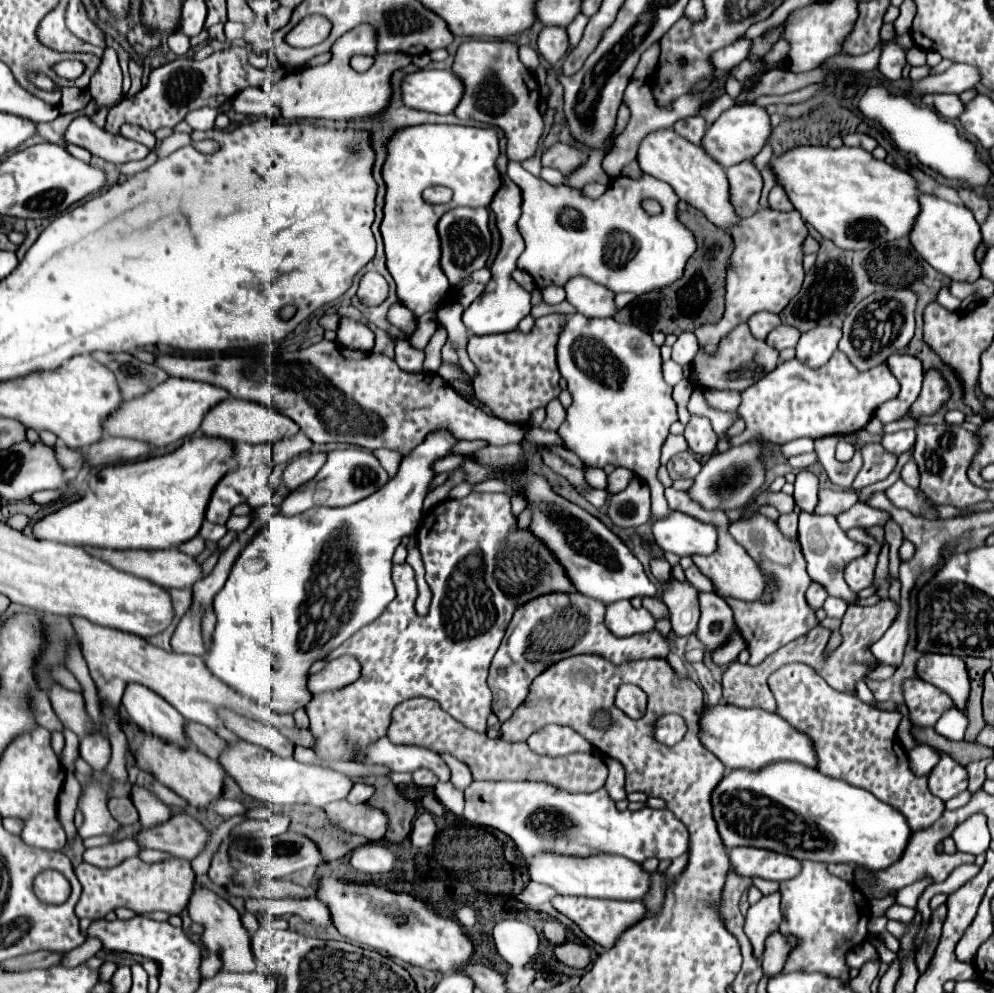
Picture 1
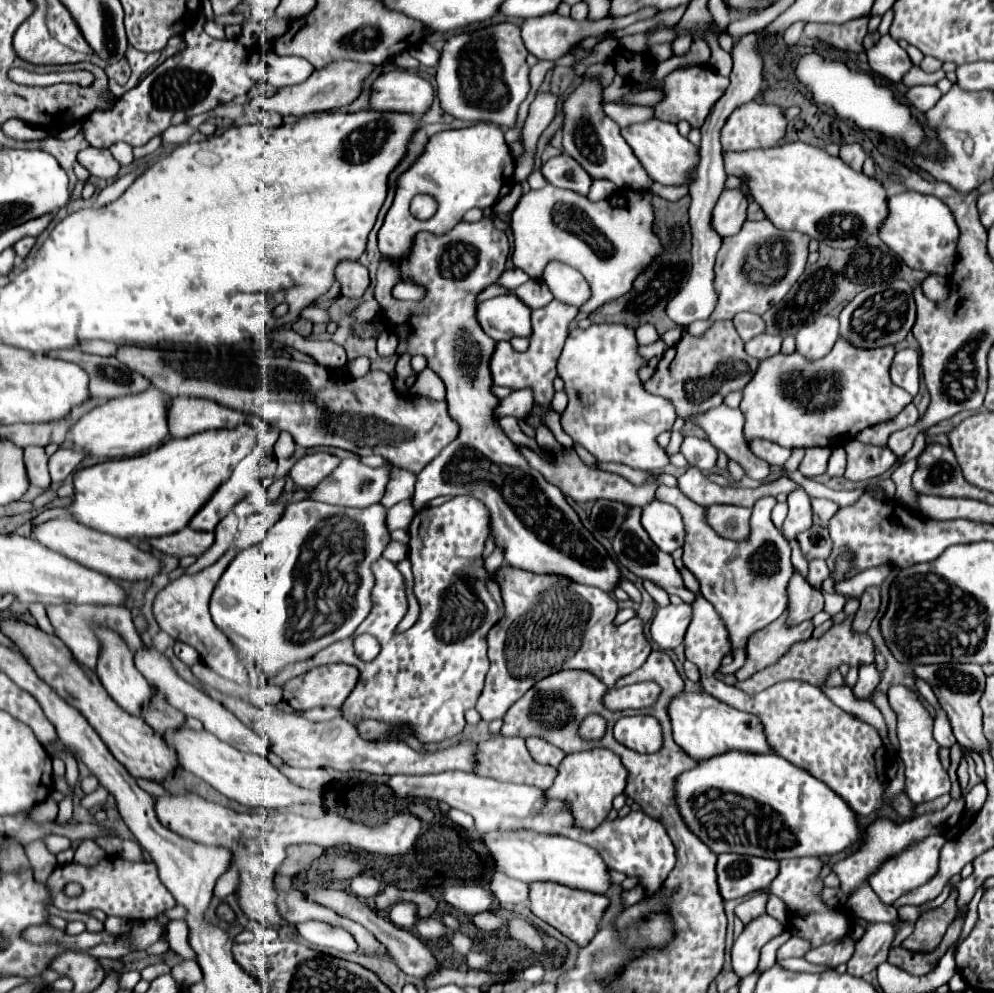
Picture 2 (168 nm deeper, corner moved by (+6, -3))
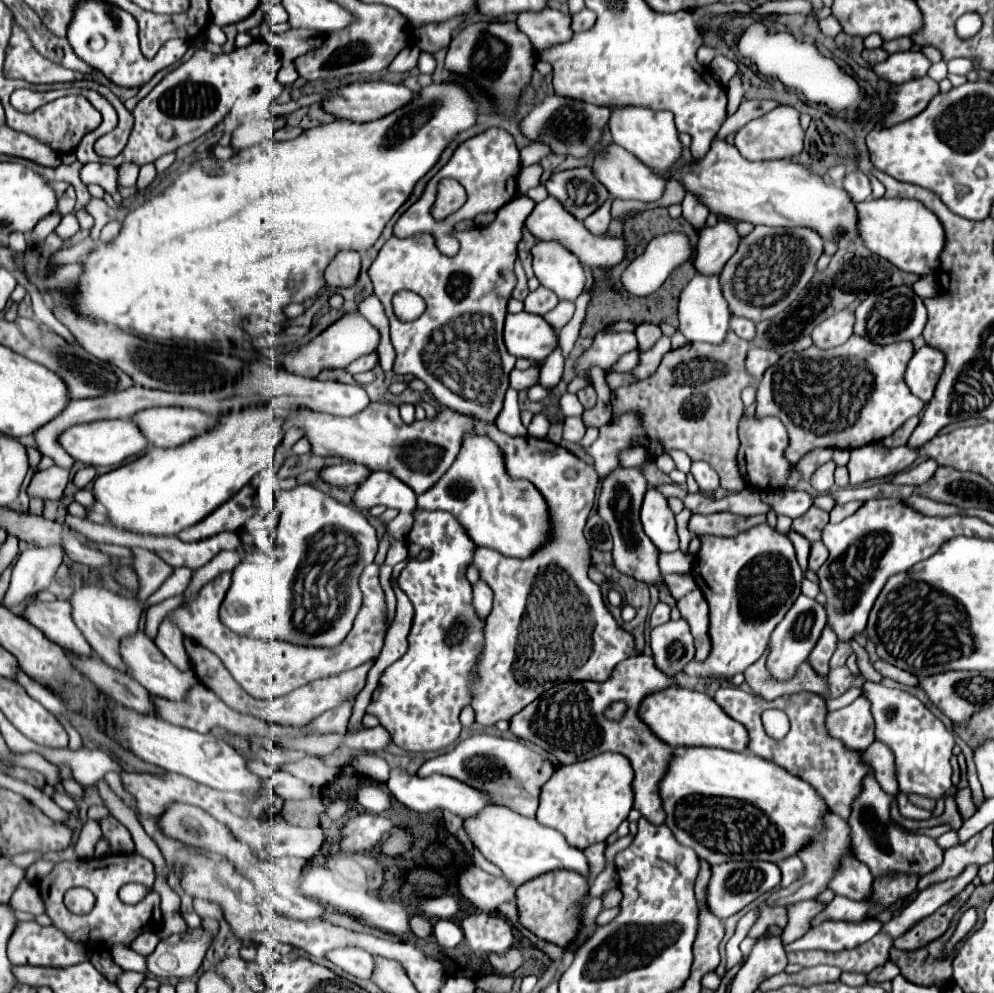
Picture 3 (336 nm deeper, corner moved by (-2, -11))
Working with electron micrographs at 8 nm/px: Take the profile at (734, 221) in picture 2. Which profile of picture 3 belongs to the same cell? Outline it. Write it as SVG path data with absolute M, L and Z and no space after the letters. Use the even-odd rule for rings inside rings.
M720 217L714 227L706 227L700 233L700 241L696 247L694 267L698 273L720 273L724 263L736 253L740 243L740 235L736 231L734 221Z

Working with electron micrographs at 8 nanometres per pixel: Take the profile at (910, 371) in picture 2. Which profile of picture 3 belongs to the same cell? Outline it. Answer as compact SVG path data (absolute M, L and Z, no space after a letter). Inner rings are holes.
M922 347L914 353L914 357L906 367L904 381L910 387L910 391L924 403L932 399L942 365L944 365L944 355L940 351L934 351L932 347Z

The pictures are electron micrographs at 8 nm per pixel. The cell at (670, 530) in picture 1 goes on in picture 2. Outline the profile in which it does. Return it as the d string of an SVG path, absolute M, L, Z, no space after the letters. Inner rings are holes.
M654 499L642 509L642 525L650 539L666 553L684 545L684 525L676 507Z

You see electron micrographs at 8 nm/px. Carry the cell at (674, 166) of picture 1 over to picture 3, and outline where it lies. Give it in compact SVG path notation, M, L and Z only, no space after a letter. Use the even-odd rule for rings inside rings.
M646 107L616 109L610 117L610 131L614 143L620 143L624 149L634 153L650 169L668 171L674 167L674 163L682 159L682 143L670 111L652 111Z

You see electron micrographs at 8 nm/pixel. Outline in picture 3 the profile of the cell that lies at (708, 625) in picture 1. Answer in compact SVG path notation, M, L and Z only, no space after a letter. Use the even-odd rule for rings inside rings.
M618 467L616 471L612 471L612 475L608 475L602 481L598 513L610 525L610 533L614 537L612 555L614 555L616 569L628 577L634 577L636 581L642 581L654 587L666 587L660 567L658 567L660 551L644 533L642 521L640 521L640 507L642 507L646 491L648 491L648 485L638 467L632 467L632 469Z

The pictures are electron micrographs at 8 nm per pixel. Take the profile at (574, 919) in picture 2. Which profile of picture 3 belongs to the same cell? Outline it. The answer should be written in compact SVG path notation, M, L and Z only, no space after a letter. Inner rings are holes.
M556 871L556 875L540 875L540 879L532 879L522 887L518 887L516 891L520 923L546 941L570 947L582 929L580 905L586 895L588 895L588 881L580 879L580 875L572 875L572 871Z

